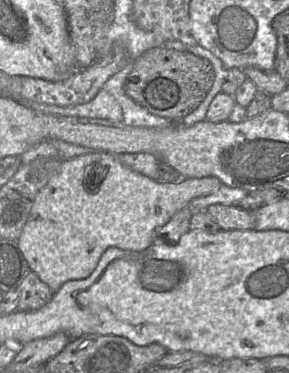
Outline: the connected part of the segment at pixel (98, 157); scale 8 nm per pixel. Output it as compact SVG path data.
M93 151L63 160L58 171L38 192L16 242L30 270L57 292L67 281L89 277L108 248L144 251L157 238L157 231L192 199L213 194L221 185L214 176L186 178L179 183L158 182L126 167L112 153Z

